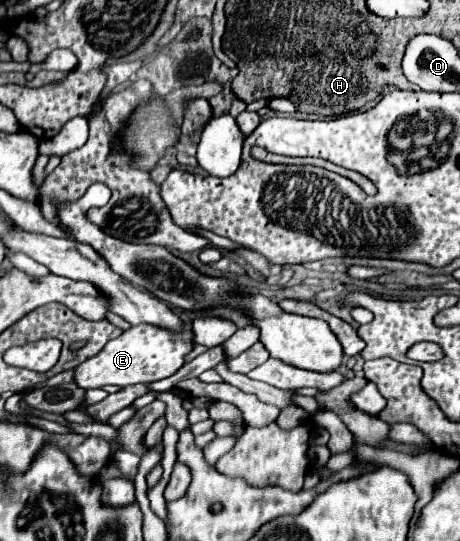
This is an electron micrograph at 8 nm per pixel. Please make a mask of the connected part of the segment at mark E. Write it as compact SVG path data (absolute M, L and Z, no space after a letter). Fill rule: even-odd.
M137 325L123 331L117 339L111 339L97 355L89 357L81 365L75 367L75 383L81 389L97 389L105 385L137 385L137 383L151 383L173 375L181 365L187 351L191 351L193 331L187 325L187 333L169 333L161 327L151 325Z

